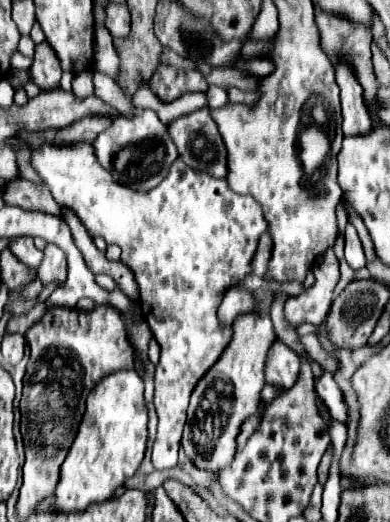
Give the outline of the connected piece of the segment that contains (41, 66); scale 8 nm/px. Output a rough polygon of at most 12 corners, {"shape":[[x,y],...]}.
{"shape":[[51,45],[35,47],[31,79],[41,91],[57,89],[61,65]]}

